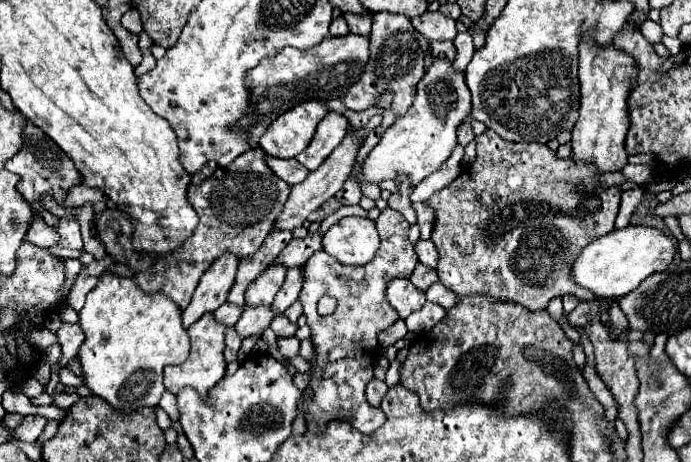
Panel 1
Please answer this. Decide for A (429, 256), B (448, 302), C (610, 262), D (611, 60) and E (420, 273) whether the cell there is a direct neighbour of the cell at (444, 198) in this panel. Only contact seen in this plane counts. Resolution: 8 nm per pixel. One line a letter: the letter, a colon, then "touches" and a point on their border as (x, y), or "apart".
A: touches (437, 251)
B: touches (450, 289)
C: touches (578, 256)
D: touches (585, 164)
E: touches (437, 275)

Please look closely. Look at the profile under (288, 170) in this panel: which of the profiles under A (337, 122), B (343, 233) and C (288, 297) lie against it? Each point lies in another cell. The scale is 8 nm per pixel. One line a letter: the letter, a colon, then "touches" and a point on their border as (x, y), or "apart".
A: touches (302, 164)
B: apart
C: apart

